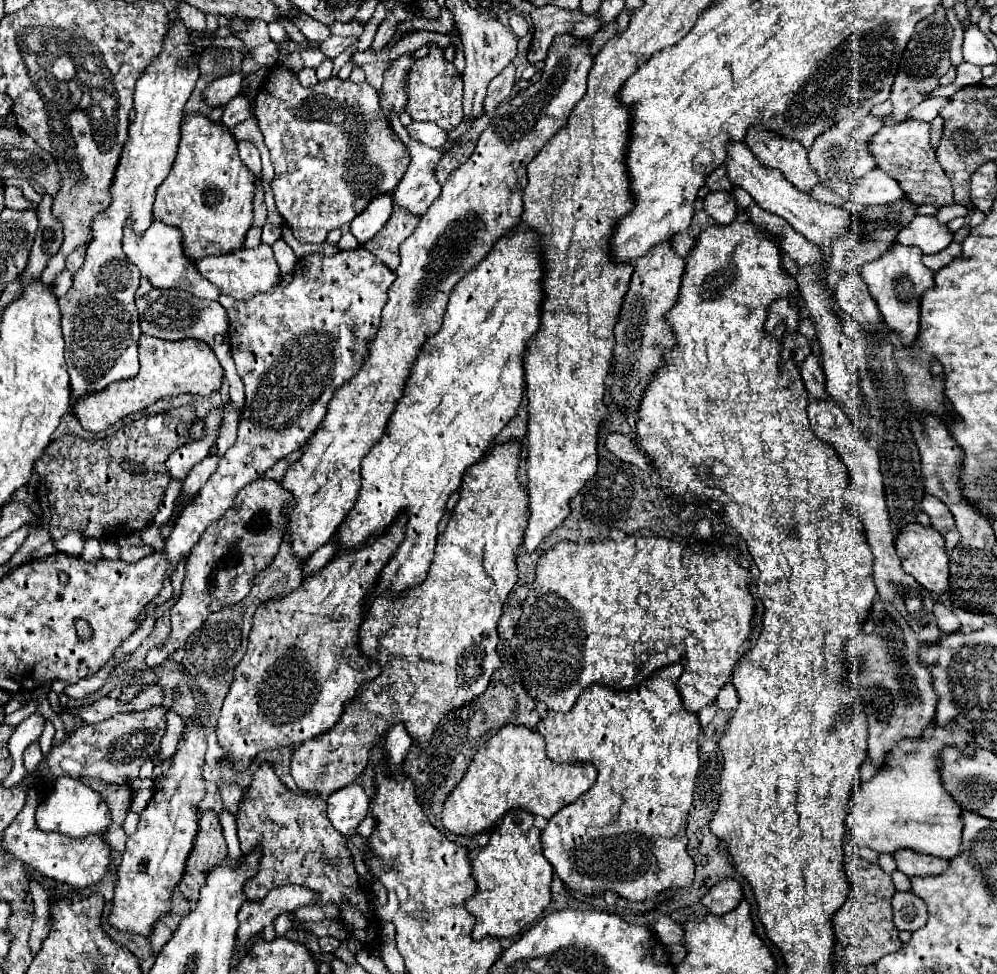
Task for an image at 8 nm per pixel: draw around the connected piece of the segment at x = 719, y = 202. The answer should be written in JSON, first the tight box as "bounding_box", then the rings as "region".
{"bounding_box":[704,192,738,226],"region":[[[710,192],[704,200],[704,210],[722,226],[730,224],[738,214],[734,196],[726,194],[726,192]]]}

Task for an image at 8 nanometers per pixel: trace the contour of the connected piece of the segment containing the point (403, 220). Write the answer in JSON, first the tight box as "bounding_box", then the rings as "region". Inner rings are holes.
{"bounding_box":[364,204,418,270],"region":[[[398,204],[392,206],[392,216],[384,224],[384,228],[364,244],[368,252],[372,252],[376,258],[380,258],[390,270],[398,268],[400,256],[398,256],[398,246],[402,240],[406,240],[414,228],[418,226],[418,216],[408,212],[406,208],[400,208]]]}

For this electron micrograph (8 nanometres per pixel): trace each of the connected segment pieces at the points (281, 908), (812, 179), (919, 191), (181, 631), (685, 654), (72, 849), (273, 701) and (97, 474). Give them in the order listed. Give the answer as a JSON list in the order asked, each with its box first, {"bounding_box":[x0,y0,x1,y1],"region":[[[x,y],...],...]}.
[{"bounding_box":[236,886,316,946],"region":[[[280,886],[280,888],[270,890],[270,894],[268,894],[262,902],[244,902],[242,908],[240,908],[240,912],[238,912],[238,922],[240,922],[240,926],[238,926],[236,942],[238,942],[240,946],[246,944],[250,936],[262,932],[262,928],[268,926],[268,924],[272,924],[272,920],[274,920],[276,916],[280,916],[282,912],[292,912],[292,910],[298,908],[298,906],[310,906],[310,904],[314,904],[314,902],[316,902],[316,894],[314,894],[312,890],[306,890],[304,886]]]},{"bounding_box":[748,126,818,194],"region":[[[758,126],[750,130],[748,146],[752,148],[754,156],[760,160],[762,166],[778,168],[784,178],[800,192],[810,194],[812,188],[818,184],[818,174],[810,168],[808,150],[804,146],[798,146],[796,142],[790,142],[786,138],[778,138],[776,134],[764,132]]]},{"bounding_box":[868,120,952,208],"region":[[[904,120],[898,124],[886,124],[868,140],[868,152],[876,160],[876,166],[894,178],[906,198],[914,204],[934,204],[938,208],[952,204],[952,186],[950,180],[944,178],[944,170],[940,164],[934,164],[934,152],[930,148],[930,124],[918,120]]]},{"bounding_box":[145,478,290,668],"region":[[[258,478],[250,486],[244,486],[242,494],[238,494],[238,502],[234,502],[234,506],[218,522],[204,530],[198,546],[194,546],[186,562],[182,596],[170,612],[170,638],[161,647],[148,652],[145,658],[147,668],[160,666],[174,650],[182,648],[188,636],[198,630],[210,614],[238,604],[250,594],[256,574],[272,562],[280,548],[282,530],[286,526],[282,506],[286,502],[290,502],[290,494],[286,494],[276,480]]]},{"bounding_box":[516,536,754,714],"region":[[[626,536],[622,542],[604,540],[604,542],[588,542],[588,544],[574,544],[574,542],[560,542],[550,552],[542,554],[536,562],[536,580],[530,586],[530,594],[522,604],[522,618],[518,622],[518,648],[516,648],[516,662],[520,668],[522,684],[528,690],[528,694],[534,700],[540,700],[546,704],[548,710],[554,712],[568,712],[576,698],[590,688],[590,684],[608,686],[612,690],[630,690],[638,684],[642,684],[654,670],[660,670],[668,664],[682,664],[684,674],[680,676],[677,688],[682,696],[684,708],[698,714],[704,706],[712,704],[718,696],[718,692],[724,688],[724,684],[730,680],[744,644],[750,640],[750,622],[754,616],[754,598],[750,596],[747,578],[748,570],[741,568],[738,562],[738,554],[732,548],[722,546],[710,546],[704,548],[702,554],[692,554],[686,542],[674,542],[668,538],[634,538]]]},{"bounding_box":[2,780,110,890],"region":[[[30,780],[28,792],[26,792],[26,802],[22,812],[14,818],[14,822],[4,830],[4,842],[2,848],[12,854],[14,858],[18,858],[22,864],[26,864],[32,870],[38,870],[40,874],[62,882],[66,886],[70,886],[72,890],[82,890],[82,888],[90,888],[96,886],[98,880],[102,880],[108,872],[108,864],[110,864],[110,846],[102,836],[86,836],[86,838],[68,838],[64,834],[56,834],[56,832],[40,832],[36,828],[36,820],[34,820],[34,812],[36,806],[42,800],[42,788],[38,782]]]},{"bounding_box":[216,514,406,772],"region":[[[400,514],[398,520],[386,530],[384,536],[380,538],[370,538],[370,542],[366,542],[366,546],[362,546],[360,550],[348,550],[348,552],[340,552],[340,556],[334,556],[320,572],[316,574],[310,574],[304,584],[294,590],[292,594],[288,594],[286,598],[282,600],[274,600],[274,602],[268,602],[266,606],[258,606],[256,614],[254,614],[254,626],[250,630],[250,642],[248,642],[248,652],[246,656],[242,658],[242,662],[236,666],[236,672],[234,672],[234,682],[230,686],[230,692],[226,694],[224,698],[224,706],[222,706],[222,712],[220,712],[220,718],[218,718],[218,724],[216,724],[216,738],[218,738],[218,744],[220,748],[224,750],[224,758],[232,764],[232,768],[236,772],[244,772],[252,762],[254,758],[264,752],[264,750],[276,750],[280,746],[300,746],[302,742],[306,740],[312,740],[324,732],[330,732],[334,728],[334,724],[340,720],[342,712],[344,712],[344,704],[348,700],[354,698],[356,690],[364,684],[364,682],[370,682],[374,680],[378,674],[380,674],[380,666],[376,662],[370,662],[368,658],[362,658],[362,654],[358,654],[358,626],[362,624],[362,618],[364,618],[364,596],[368,592],[372,592],[376,580],[378,580],[378,574],[382,572],[382,568],[386,566],[386,562],[394,556],[394,550],[400,546],[402,538],[404,538],[404,524],[406,524],[406,516]]]},{"bounding_box":[34,406,192,540],"region":[[[182,406],[170,412],[142,416],[132,424],[120,428],[112,438],[106,440],[88,442],[72,436],[62,436],[54,440],[44,450],[44,456],[38,458],[38,462],[34,464],[34,470],[40,476],[36,494],[38,504],[42,508],[42,516],[38,518],[40,526],[50,532],[52,540],[60,540],[72,530],[82,532],[86,538],[102,538],[106,534],[132,534],[136,530],[144,530],[146,526],[150,526],[158,512],[158,504],[164,496],[166,484],[170,480],[170,474],[164,464],[176,448],[186,444],[188,428],[192,422],[192,406]]]}]

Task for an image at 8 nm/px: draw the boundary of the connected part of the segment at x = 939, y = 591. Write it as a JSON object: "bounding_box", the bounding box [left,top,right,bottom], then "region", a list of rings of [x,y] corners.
{"bounding_box":[896,524,950,596],"region":[[[910,524],[902,534],[896,538],[896,552],[898,558],[902,560],[902,570],[910,574],[922,588],[932,592],[934,596],[942,596],[948,590],[948,562],[950,556],[944,548],[944,538],[932,530],[924,528],[922,524]]]}

